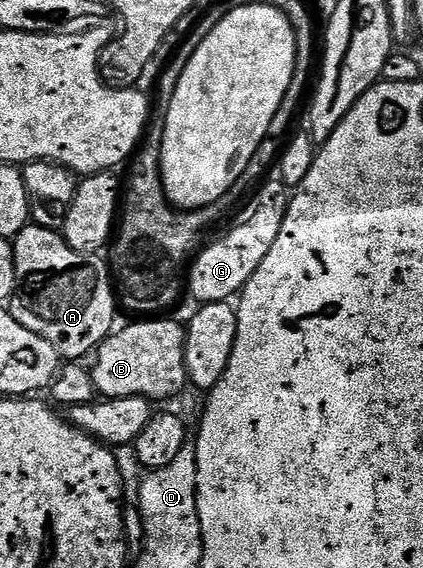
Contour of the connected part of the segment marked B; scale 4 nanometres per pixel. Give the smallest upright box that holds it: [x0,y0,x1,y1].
[90,319,187,403]

